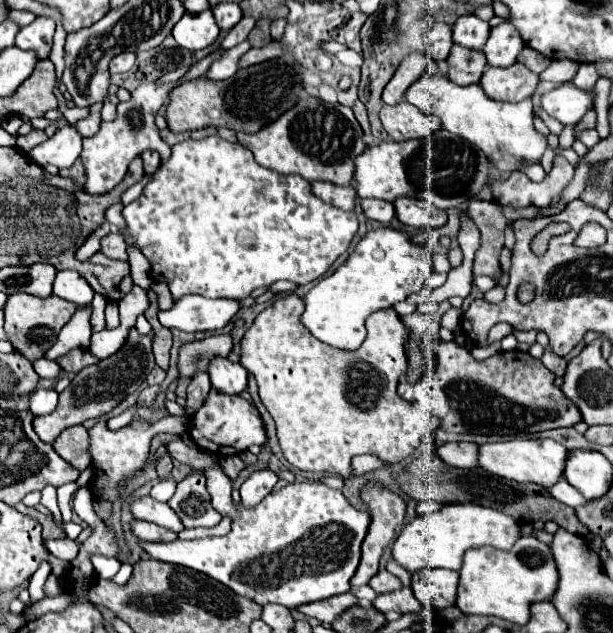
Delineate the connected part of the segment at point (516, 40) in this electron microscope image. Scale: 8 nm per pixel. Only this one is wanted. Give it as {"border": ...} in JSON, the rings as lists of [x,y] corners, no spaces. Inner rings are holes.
{"border":[[[501,22],[499,26],[491,28],[491,34],[487,38],[487,44],[483,46],[483,54],[487,56],[487,62],[491,66],[507,68],[515,64],[517,54],[525,46],[521,34],[511,26],[511,22]]]}

